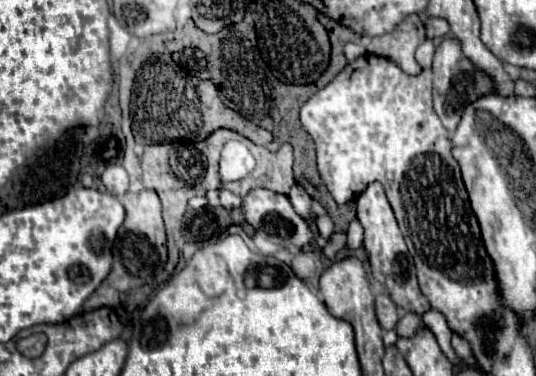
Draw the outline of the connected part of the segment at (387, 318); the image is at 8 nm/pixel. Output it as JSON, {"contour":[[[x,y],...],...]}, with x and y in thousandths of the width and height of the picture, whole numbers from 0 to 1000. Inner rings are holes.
{"contour":[[[724,782],[701,787],[701,840],[705,840],[705,856],[716,878],[735,878],[743,835],[739,835],[739,814]]]}

